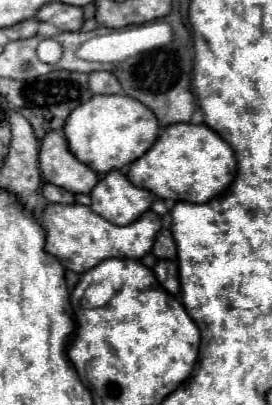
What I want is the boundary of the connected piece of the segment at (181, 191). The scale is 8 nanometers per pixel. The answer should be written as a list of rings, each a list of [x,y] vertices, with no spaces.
[[[170,124],[154,146],[128,166],[126,176],[132,184],[150,190],[156,198],[202,204],[216,198],[232,184],[236,158],[230,144],[206,124]]]

